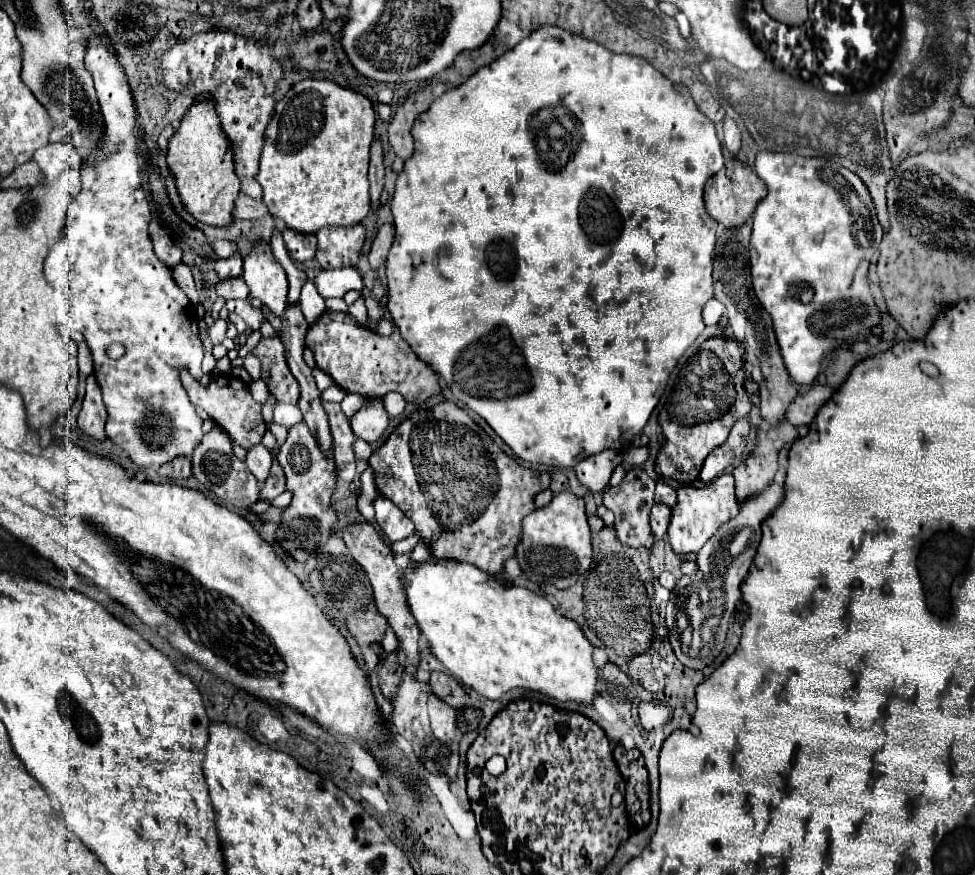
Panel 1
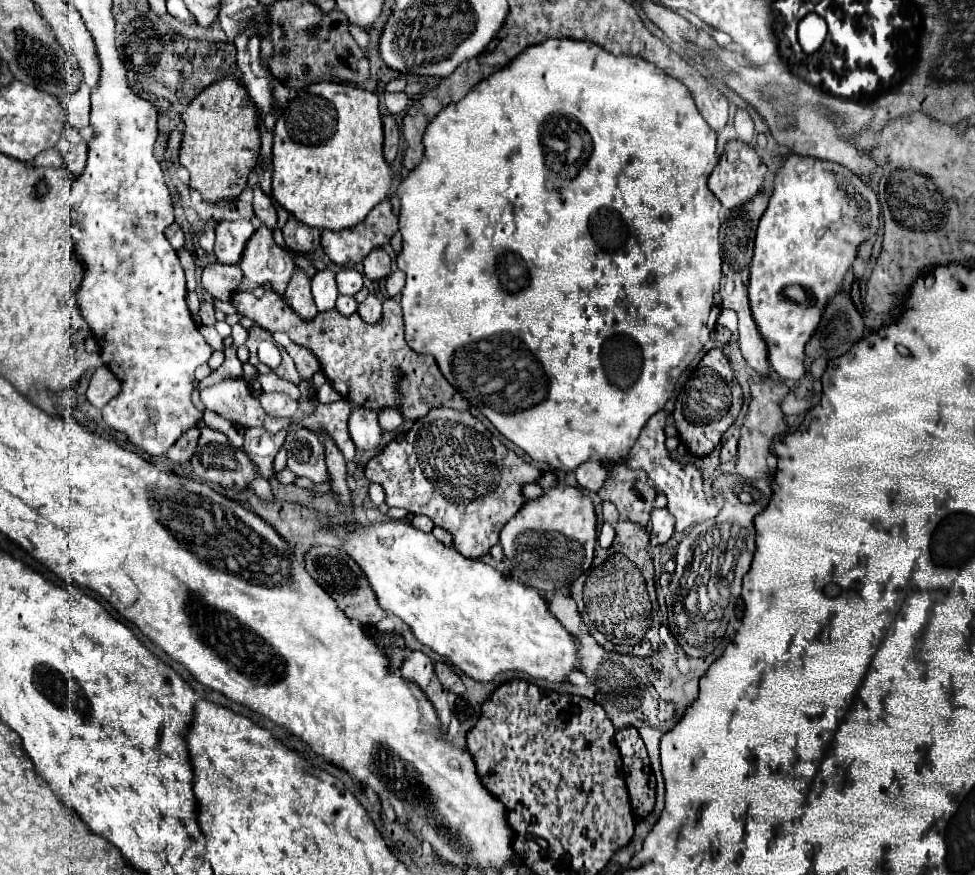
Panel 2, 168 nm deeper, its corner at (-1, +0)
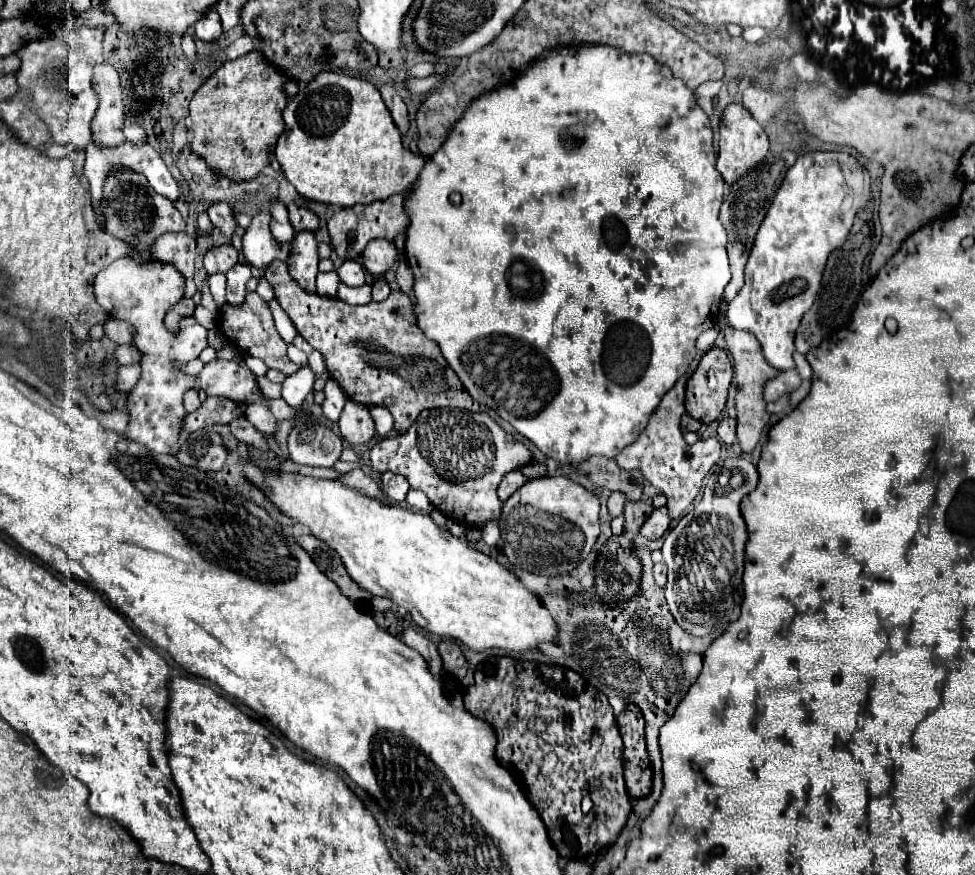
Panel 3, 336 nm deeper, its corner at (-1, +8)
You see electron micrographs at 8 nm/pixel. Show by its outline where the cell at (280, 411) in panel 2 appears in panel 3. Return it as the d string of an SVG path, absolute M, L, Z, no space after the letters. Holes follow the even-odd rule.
M310 366L300 368L298 372L290 374L284 382L282 382L282 400L294 408L302 406L302 402L306 400L308 392L314 386L314 374L310 370Z

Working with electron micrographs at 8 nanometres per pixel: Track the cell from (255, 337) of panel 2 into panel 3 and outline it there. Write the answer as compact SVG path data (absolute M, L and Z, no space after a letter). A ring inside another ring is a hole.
M252 292L252 294L246 296L246 302L244 302L242 308L234 308L230 304L224 304L220 308L220 314L218 314L218 328L220 328L220 324L222 324L222 332L226 334L228 340L232 340L240 350L248 352L250 356L260 358L268 368L280 370L286 376L288 374L294 374L298 370L298 366L286 356L288 344L280 338L278 330L274 326L272 314L268 310L268 304L256 292Z

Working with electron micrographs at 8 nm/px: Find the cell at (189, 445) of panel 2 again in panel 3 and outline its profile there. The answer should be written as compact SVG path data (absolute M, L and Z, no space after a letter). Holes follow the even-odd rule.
M208 398L202 406L184 418L184 432L196 432L204 424L230 424L234 418L244 414L244 406L230 402L228 398Z

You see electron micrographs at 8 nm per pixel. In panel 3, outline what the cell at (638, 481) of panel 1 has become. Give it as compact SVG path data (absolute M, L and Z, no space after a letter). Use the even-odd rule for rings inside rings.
M594 456L588 460L588 480L596 488L620 490L630 502L638 502L644 490L644 476L640 470L622 470L614 458Z

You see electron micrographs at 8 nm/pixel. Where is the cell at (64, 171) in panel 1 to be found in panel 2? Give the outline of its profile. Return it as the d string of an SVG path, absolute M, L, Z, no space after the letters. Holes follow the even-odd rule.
M66 126L62 132L62 138L58 142L58 150L66 162L66 166L72 170L74 176L80 176L84 166L86 166L86 152L88 152L88 144L86 140L78 134L76 128Z

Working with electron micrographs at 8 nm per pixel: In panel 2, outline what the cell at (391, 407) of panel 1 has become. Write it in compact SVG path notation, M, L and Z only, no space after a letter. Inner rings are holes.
M398 408L378 410L378 418L380 418L380 426L384 432L394 432L402 424L402 414Z

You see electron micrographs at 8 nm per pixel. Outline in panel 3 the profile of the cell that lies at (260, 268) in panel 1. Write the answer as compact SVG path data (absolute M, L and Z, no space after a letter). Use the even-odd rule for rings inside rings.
M262 210L252 218L246 234L242 236L242 254L252 268L266 268L270 262L284 262L290 254L290 242L278 242L270 234L270 212Z

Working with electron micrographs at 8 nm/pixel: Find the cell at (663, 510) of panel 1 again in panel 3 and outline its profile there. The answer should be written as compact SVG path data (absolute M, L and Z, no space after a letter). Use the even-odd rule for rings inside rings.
M666 506L654 508L654 512L648 518L648 522L642 526L640 534L644 538L648 538L648 540L658 540L658 538L662 538L666 534L668 526L670 526L670 516L668 516Z

